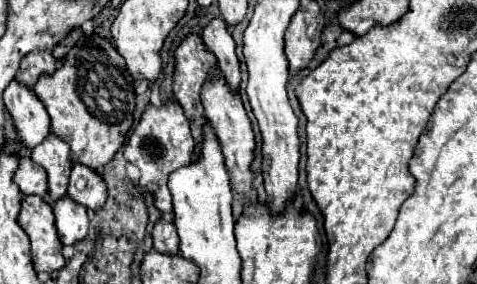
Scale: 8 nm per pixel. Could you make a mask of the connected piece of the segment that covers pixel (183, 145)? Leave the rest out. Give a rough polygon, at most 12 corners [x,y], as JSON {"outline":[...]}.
{"outline":[[176,101],[148,107],[124,157],[160,213],[168,175],[194,161],[190,121]]}

